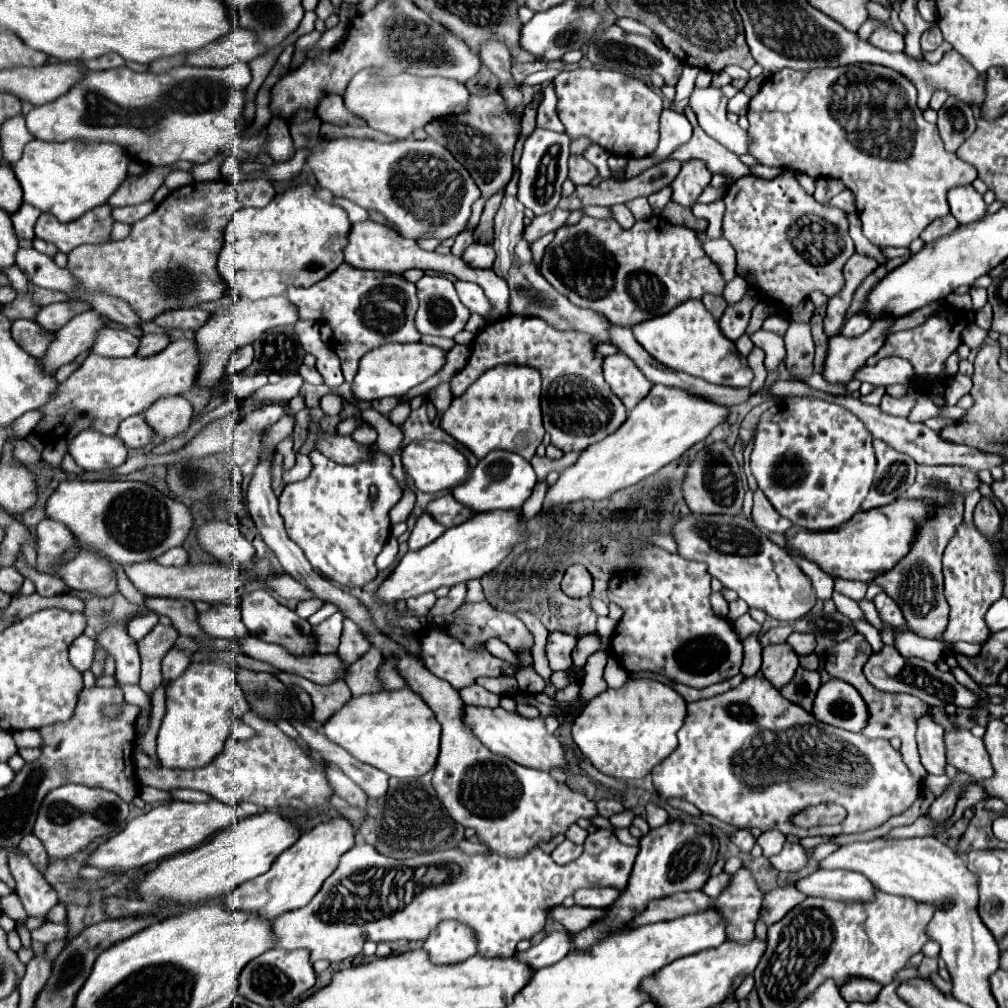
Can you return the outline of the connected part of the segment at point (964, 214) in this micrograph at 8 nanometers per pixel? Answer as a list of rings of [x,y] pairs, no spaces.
[[[974,186],[952,188],[948,192],[948,204],[950,204],[950,214],[960,224],[970,224],[970,222],[976,222],[978,218],[986,216],[986,202],[984,202],[982,194],[978,194],[974,190]]]

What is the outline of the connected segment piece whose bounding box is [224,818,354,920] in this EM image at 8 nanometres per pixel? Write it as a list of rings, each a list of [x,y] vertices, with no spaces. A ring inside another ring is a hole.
[[[332,818],[328,822],[316,824],[314,828],[302,832],[302,836],[284,850],[276,862],[270,866],[268,872],[256,876],[254,880],[248,880],[240,884],[236,890],[232,890],[226,898],[224,904],[226,908],[242,908],[248,910],[264,920],[276,920],[280,914],[288,910],[296,910],[300,906],[306,906],[324,880],[336,870],[340,856],[354,846],[354,826],[348,820],[342,818]]]

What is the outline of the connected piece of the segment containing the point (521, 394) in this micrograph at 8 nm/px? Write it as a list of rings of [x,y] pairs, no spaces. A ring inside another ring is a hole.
[[[516,364],[494,366],[484,372],[460,398],[452,400],[450,408],[440,418],[440,428],[468,446],[478,458],[484,458],[490,450],[504,448],[530,460],[544,436],[540,390],[542,378],[538,370]]]

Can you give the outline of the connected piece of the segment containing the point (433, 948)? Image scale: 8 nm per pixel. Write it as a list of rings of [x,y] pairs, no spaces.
[[[440,922],[440,926],[424,940],[424,950],[432,962],[464,962],[464,958],[476,954],[474,932],[458,922]]]

